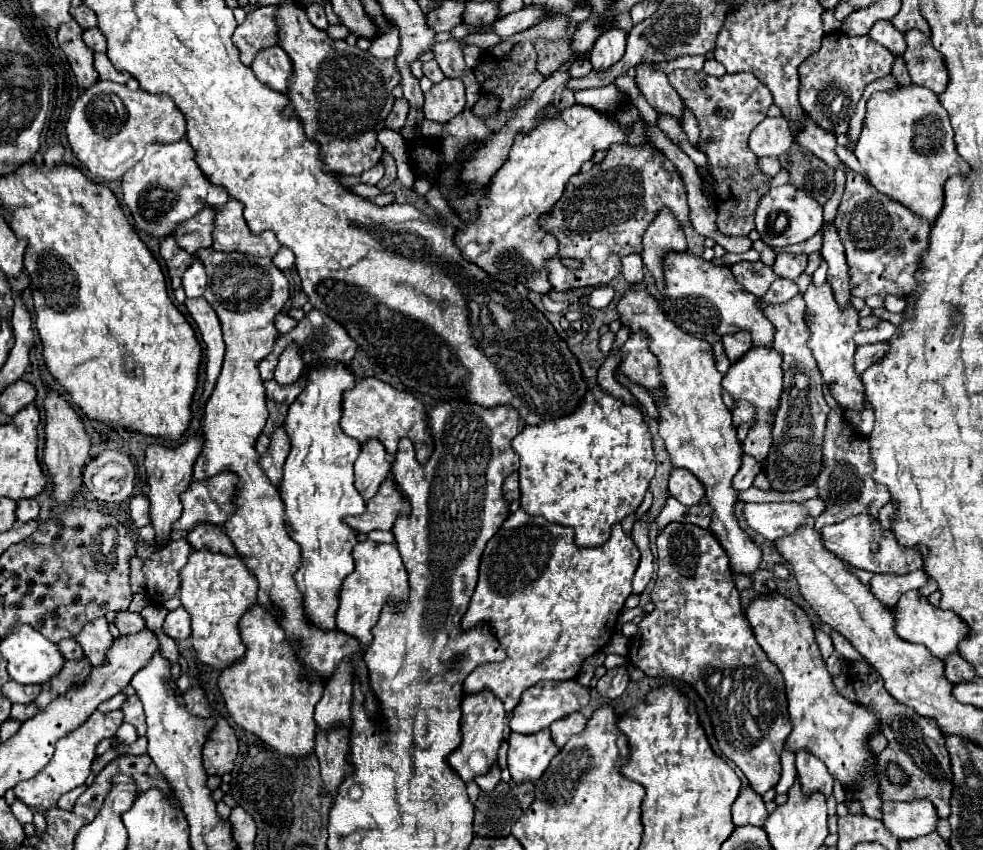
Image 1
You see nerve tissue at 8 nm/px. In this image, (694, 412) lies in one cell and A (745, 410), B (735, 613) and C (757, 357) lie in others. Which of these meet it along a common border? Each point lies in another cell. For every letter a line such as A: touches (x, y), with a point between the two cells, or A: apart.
A: touches (731, 420)
B: touches (723, 549)
C: touches (721, 382)

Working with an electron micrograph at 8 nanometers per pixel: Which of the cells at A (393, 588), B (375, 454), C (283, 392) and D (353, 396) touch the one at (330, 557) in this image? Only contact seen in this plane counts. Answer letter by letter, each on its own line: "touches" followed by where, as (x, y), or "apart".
A: touches (343, 582)
B: touches (354, 475)
C: touches (297, 396)
D: touches (341, 415)

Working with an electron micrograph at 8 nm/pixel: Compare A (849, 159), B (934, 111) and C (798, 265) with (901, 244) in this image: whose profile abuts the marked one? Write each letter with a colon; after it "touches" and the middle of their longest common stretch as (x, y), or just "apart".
A: touches (858, 173)
B: touches (898, 201)
C: apart

